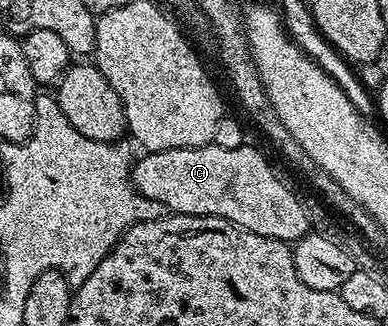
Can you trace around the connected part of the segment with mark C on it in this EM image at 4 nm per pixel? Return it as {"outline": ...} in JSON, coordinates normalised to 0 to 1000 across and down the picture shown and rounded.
{"outline":[[[549,442],[539,448],[508,448],[505,454],[464,454],[461,460],[392,460],[363,475],[369,485],[356,485],[343,500],[343,564],[348,580],[358,586],[381,613],[407,617],[412,629],[423,632],[430,647],[454,656],[492,656],[495,663],[546,663],[549,669],[575,669],[598,687],[608,687],[619,699],[629,699],[639,712],[660,712],[660,724],[691,724],[709,730],[740,748],[755,748],[771,730],[781,730],[786,718],[802,715],[804,693],[799,693],[799,656],[789,647],[789,632],[773,610],[758,598],[758,583],[747,571],[737,571],[737,558],[714,534],[711,525],[696,512],[696,497],[662,460],[652,442],[637,442],[619,454],[567,454]]]}

